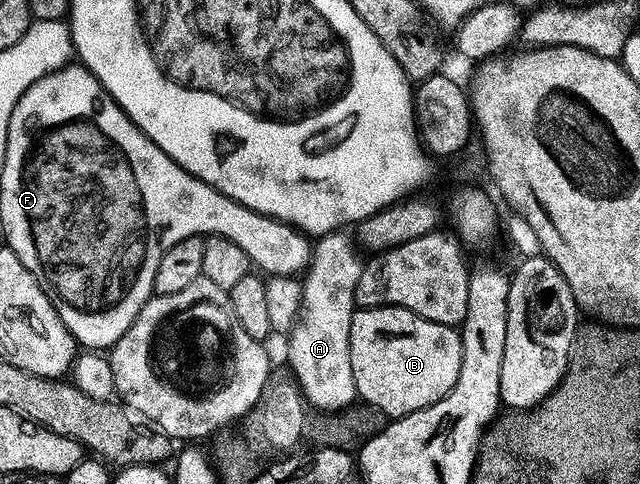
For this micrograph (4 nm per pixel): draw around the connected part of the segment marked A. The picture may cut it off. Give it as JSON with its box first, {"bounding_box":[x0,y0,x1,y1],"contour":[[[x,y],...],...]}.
{"bounding_box":[289,230,367,413],"contour":[[[345,230],[330,232],[320,237],[314,245],[313,261],[302,283],[304,302],[301,319],[289,338],[291,339],[289,362],[296,376],[294,379],[304,399],[322,413],[342,413],[345,409],[353,408],[359,400],[355,373],[351,364],[351,328],[354,313],[358,311],[357,287],[363,278],[367,264],[366,261],[361,261],[362,253],[354,237],[352,240],[349,234]]]}

